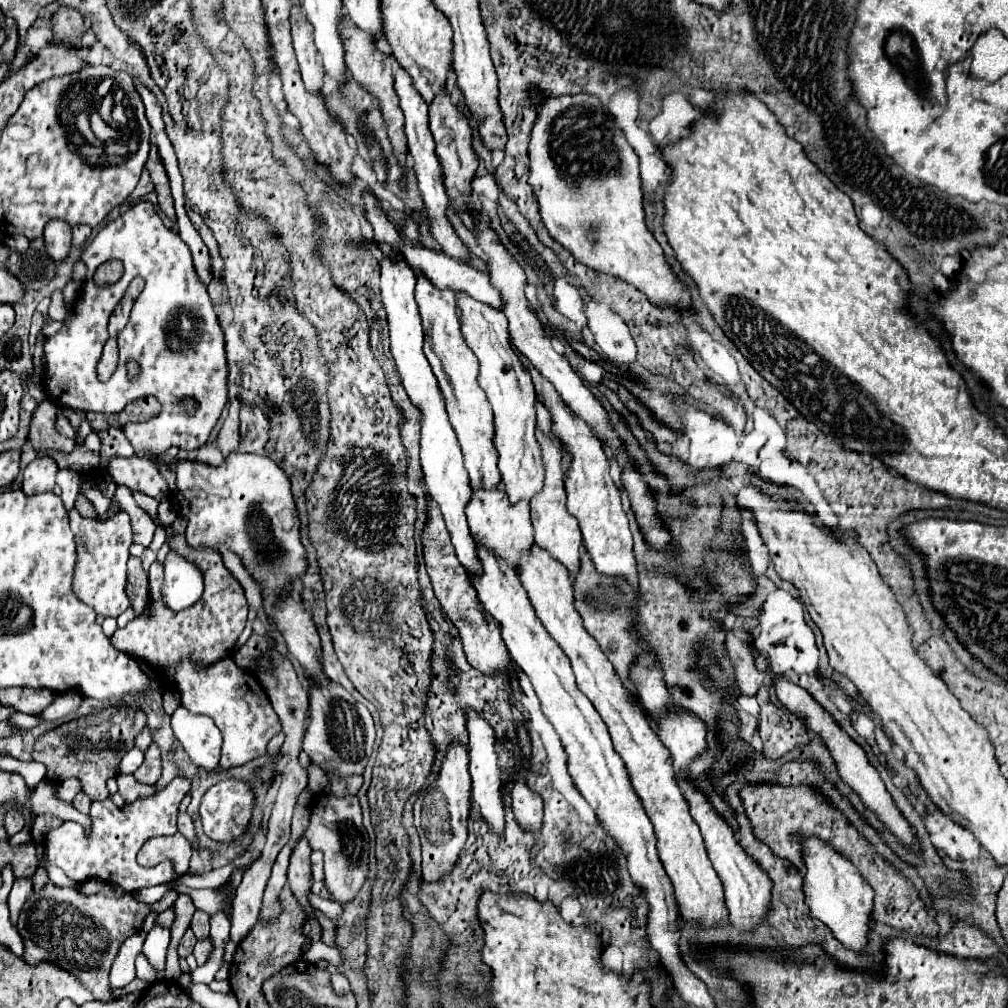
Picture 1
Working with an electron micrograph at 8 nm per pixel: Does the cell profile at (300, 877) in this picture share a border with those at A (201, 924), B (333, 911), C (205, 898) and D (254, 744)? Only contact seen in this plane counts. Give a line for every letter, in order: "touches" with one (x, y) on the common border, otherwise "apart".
A: apart
B: touches (310, 902)
C: apart
D: apart

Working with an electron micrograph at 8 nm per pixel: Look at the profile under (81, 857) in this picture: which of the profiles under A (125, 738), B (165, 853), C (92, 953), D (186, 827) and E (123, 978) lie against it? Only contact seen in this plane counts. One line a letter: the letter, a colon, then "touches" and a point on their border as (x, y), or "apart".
A: touches (100, 800)
B: touches (160, 862)
C: touches (120, 887)
D: touches (177, 821)
E: apart

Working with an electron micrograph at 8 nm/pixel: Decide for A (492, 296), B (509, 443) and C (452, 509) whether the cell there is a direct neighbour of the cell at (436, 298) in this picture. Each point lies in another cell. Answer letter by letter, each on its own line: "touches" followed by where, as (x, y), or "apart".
A: touches (434, 284)
B: touches (486, 397)
C: touches (438, 385)

